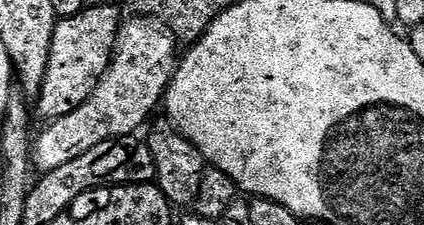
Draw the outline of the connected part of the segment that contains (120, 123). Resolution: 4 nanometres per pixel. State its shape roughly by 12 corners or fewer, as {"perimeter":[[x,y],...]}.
{"perimeter":[[123,22],[96,89],[32,143],[39,172],[138,133],[159,110],[179,44]]}

